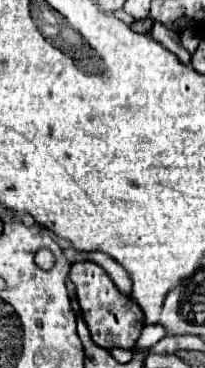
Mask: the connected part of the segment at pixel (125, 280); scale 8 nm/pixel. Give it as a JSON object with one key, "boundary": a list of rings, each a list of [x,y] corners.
{"boundary":[[[90,252],[88,258],[90,258],[92,262],[96,262],[96,264],[102,264],[102,268],[110,274],[110,278],[114,280],[114,284],[118,286],[118,290],[122,290],[122,292],[126,292],[126,294],[132,292],[132,278],[130,278],[130,274],[128,274],[116,260],[112,260],[112,258],[106,256],[106,254],[98,254],[98,252]]]}

